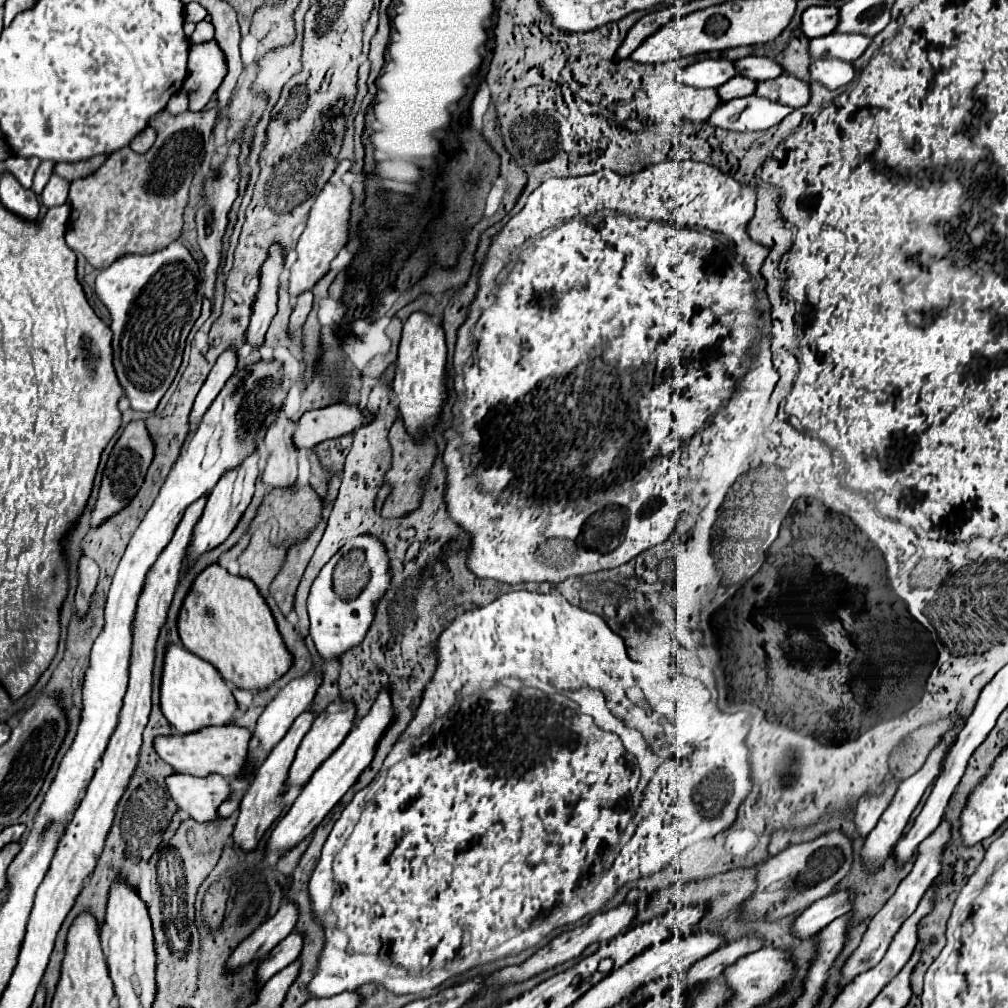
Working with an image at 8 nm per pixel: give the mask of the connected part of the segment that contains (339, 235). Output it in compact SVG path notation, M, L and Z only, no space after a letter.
M341 161L335 169L335 173L331 175L331 179L325 183L325 187L321 189L321 193L317 195L311 211L309 211L309 219L307 219L307 227L301 233L299 241L297 241L297 261L291 265L291 277L289 277L289 295L292 306L295 305L297 295L301 295L303 291L309 291L327 271L329 271L329 263L337 257L337 253L343 249L343 245L347 243L347 219L349 219L349 205L351 205L351 189L347 185L343 185L341 177L345 171L349 171L351 163L349 161Z

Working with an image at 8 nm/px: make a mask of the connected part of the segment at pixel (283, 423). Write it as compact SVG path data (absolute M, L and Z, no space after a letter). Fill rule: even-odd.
M283 409L267 427L263 443L269 449L269 457L261 477L273 487L287 487L297 479L297 449L291 445L293 429L295 423L285 417Z

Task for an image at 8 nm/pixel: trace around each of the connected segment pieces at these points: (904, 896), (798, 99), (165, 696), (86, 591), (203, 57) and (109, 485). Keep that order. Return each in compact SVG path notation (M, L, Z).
M941 821L941 825L937 827L937 831L931 833L931 837L927 837L927 839L923 841L923 845L919 847L919 855L917 855L917 859L915 859L913 871L899 883L899 887L897 887L897 891L891 895L891 899L889 899L889 901L883 905L883 909L871 919L871 923L867 925L867 931L865 931L859 947L849 955L849 959L847 959L845 965L841 967L841 977L843 977L845 983L851 983L857 975L873 969L873 967L883 959L883 955L887 953L887 949L889 949L889 945L891 945L891 941L893 941L893 937L895 937L895 933L901 929L901 925L905 923L905 919L917 909L921 897L925 895L925 891L929 889L931 881L937 877L937 873L939 873L939 869L941 869L941 853L943 853L943 849L945 849L947 841L949 841L949 829L951 829L951 825L949 825L947 821Z
M781 73L775 79L761 81L753 95L769 99L773 103L781 103L781 105L789 105L793 109L799 109L809 101L809 83L799 81L793 75Z
M167 643L165 657L163 657L163 671L161 671L161 711L175 727L177 733L193 733L195 729L207 725L225 725L233 719L237 703L227 687L225 679L217 673L213 665L199 659L183 645Z
M81 555L77 571L79 571L79 583L77 583L77 593L75 593L75 605L77 605L77 611L85 611L89 605L89 597L97 585L99 567L93 559Z
M215 39L191 45L189 75L183 89L189 93L189 109L201 111L227 75L227 59Z
M143 421L127 423L127 427L123 429L121 437L117 439L117 443L109 455L109 461L103 469L99 495L97 495L95 507L91 511L91 523L99 525L101 519L107 519L107 515L117 513L119 509L123 509L129 503L129 499L137 493L137 489L141 487L141 483L145 479L145 471L147 471L147 465L151 465L151 457L153 457L153 449L151 449L151 439L145 429L145 423Z

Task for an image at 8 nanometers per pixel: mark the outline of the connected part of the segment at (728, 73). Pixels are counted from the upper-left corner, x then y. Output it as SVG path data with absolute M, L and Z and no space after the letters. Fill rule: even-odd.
M705 59L677 73L677 79L691 87L719 87L735 75L733 63L729 59Z

